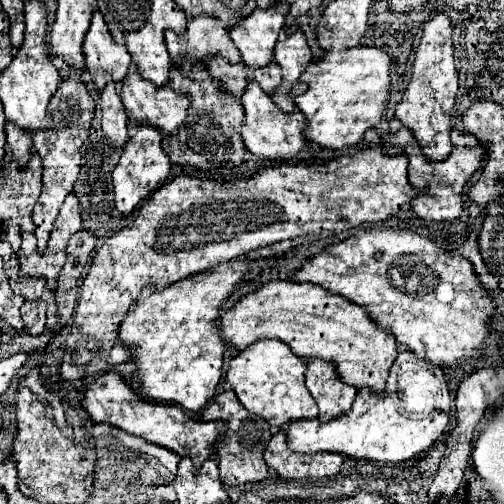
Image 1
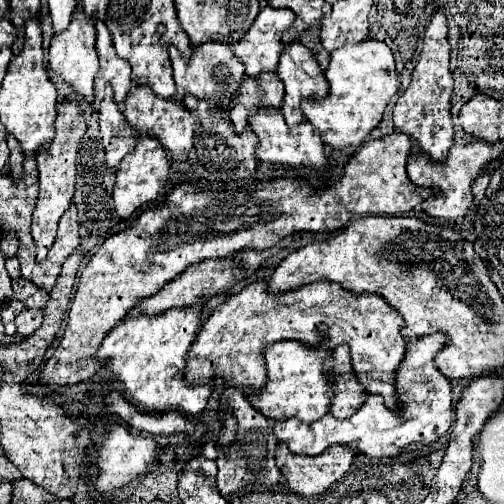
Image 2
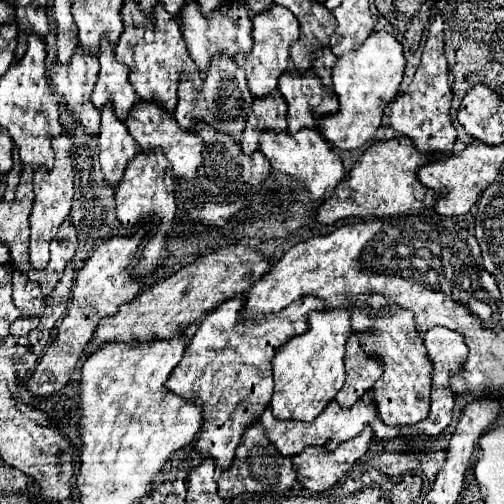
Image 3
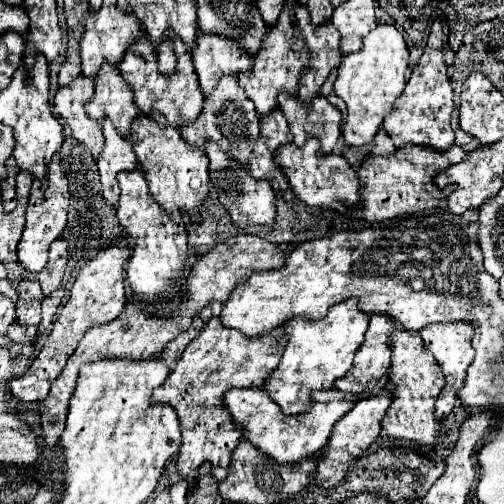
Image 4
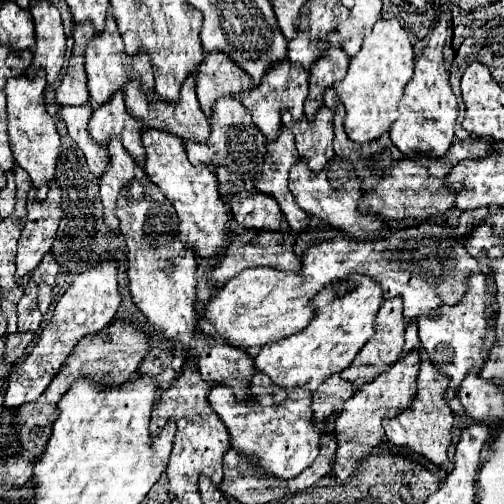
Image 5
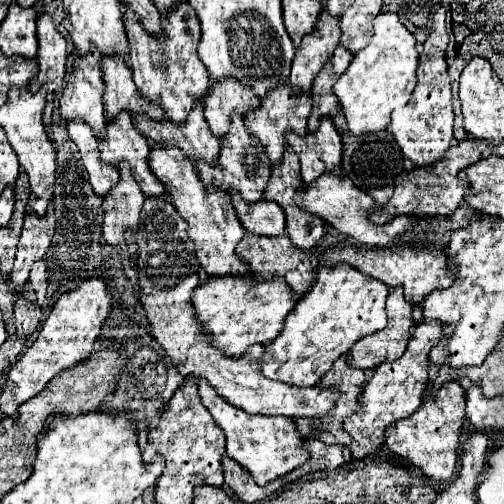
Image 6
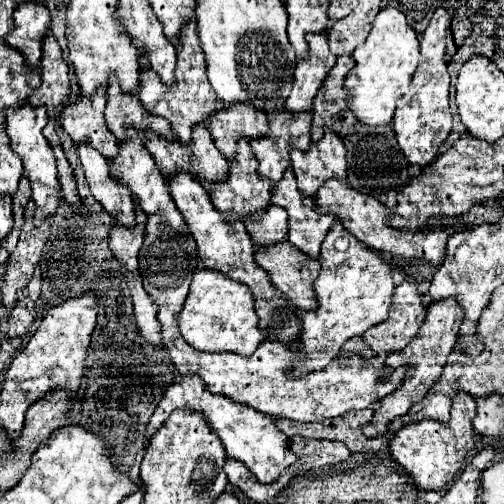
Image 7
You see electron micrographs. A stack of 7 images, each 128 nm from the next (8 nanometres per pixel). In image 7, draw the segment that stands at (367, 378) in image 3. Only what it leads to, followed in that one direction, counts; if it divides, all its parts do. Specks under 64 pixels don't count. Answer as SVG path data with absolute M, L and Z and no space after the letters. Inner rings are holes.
M404 280L396 286L390 316L368 328L364 332L364 342L374 350L374 354L388 354L402 350L424 324L426 306L422 304L422 294L418 292L416 280Z

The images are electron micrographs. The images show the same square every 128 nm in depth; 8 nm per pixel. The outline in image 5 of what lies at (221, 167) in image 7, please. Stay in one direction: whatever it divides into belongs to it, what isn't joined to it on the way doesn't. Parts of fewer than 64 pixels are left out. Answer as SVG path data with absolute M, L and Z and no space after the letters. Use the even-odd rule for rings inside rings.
M188 76L184 86L182 86L182 100L180 104L170 104L170 102L162 102L158 98L152 98L148 100L140 86L138 84L128 84L124 88L124 100L126 100L126 108L128 108L128 114L132 114L132 118L140 120L144 124L144 128L154 128L154 130L162 130L162 132L168 132L168 134L174 134L182 140L190 140L190 142L198 142L198 144L204 144L210 136L210 124L208 124L208 118L204 116L204 112L200 110L200 104L198 104L198 98L196 98L196 92L194 92L194 78Z

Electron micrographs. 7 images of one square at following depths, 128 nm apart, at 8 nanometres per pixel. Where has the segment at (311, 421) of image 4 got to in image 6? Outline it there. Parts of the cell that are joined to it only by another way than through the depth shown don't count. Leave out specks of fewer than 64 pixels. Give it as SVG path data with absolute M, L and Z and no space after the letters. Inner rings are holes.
M198 380L198 392L202 398L202 404L210 410L214 422L224 430L226 434L226 454L234 458L238 464L242 464L254 478L256 484L264 486L272 482L274 478L280 478L288 474L290 470L302 466L308 460L308 452L302 450L302 436L294 428L294 420L286 416L254 416L248 414L226 400L222 400L212 386L206 384L206 380Z

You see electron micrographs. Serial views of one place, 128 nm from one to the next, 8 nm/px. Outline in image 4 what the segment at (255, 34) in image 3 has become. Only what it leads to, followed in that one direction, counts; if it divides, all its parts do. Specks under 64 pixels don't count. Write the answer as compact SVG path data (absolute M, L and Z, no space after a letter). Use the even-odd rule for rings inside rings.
M284 10L278 24L264 38L264 44L254 58L250 76L244 76L244 74L238 76L238 84L244 88L246 96L254 102L256 114L260 118L264 118L276 108L276 96L280 92L286 92L290 96L294 96L298 92L300 76L306 72L306 68L308 68L308 52L306 52L306 44L302 40L302 32L292 28L292 18L290 18L288 10Z

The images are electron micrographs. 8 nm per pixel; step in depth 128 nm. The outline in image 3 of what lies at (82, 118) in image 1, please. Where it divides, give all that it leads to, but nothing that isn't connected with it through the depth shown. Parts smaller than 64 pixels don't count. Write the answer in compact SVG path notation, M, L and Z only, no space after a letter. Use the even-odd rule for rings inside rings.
M62 132L56 140L52 140L52 150L54 150L54 170L48 172L46 168L38 168L34 172L34 208L30 214L30 264L36 270L42 270L48 266L48 244L56 236L60 224L66 220L70 214L72 206L72 194L74 194L74 168L72 168L72 158L70 158L70 148L72 140L66 132Z

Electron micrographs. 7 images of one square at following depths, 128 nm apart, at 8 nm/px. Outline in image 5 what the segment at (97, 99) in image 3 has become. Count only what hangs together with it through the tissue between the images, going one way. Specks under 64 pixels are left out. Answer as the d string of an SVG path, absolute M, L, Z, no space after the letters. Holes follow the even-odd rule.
M116 92L108 100L108 104L102 104L92 112L88 132L98 144L104 144L104 146L112 138L118 138L122 146L128 150L128 154L134 158L134 162L142 166L144 162L142 124L126 112L122 92Z

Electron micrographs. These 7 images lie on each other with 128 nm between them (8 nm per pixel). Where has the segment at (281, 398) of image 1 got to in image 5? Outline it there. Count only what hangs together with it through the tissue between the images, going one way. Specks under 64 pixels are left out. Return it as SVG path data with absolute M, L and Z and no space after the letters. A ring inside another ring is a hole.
M352 274L348 280L354 286L350 292L340 296L336 284L330 284L310 300L316 312L314 320L304 330L262 346L254 358L256 370L270 376L270 380L282 388L306 388L310 392L314 392L328 376L342 372L354 360L360 348L374 336L376 312L384 300L380 284L368 276Z

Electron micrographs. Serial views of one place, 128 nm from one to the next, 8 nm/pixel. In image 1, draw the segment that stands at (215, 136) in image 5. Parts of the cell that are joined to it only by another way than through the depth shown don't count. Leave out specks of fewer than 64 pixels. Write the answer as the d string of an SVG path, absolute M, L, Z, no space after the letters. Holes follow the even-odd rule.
M206 14L192 18L182 36L176 36L172 30L166 30L164 38L172 62L186 76L192 74L190 60L206 62L214 56L222 56L228 62L240 62L240 52L232 44L220 20Z

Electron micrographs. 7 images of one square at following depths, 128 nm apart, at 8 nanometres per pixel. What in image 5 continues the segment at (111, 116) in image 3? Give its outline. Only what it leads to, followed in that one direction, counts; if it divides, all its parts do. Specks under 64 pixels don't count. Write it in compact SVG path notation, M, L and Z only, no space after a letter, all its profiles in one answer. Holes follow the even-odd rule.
M110 140L108 144L110 152L110 164L106 174L100 178L100 198L104 206L104 222L112 232L118 232L118 218L114 214L116 210L116 200L120 198L120 190L124 190L132 178L136 164L132 156L122 148L120 140Z

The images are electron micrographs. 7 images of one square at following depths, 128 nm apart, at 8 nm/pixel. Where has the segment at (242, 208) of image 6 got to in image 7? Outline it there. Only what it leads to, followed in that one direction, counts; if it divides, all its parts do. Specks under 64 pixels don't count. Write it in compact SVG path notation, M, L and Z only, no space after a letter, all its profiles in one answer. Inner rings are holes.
M268 206L264 214L244 220L254 246L272 246L288 238L288 214L280 206Z

